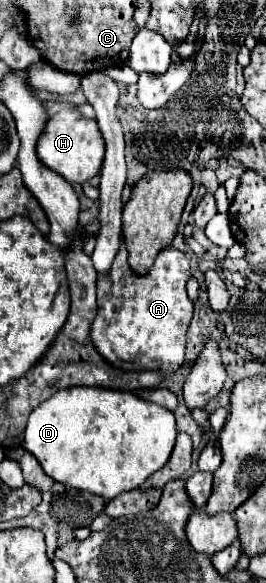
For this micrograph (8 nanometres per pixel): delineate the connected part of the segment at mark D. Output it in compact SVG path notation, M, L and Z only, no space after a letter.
M68 387L54 393L30 413L24 435L24 449L28 449L38 459L44 473L54 481L80 491L88 491L92 495L100 495L110 501L124 491L138 489L148 475L166 465L176 441L176 433L176 419L172 411L144 401L128 391L112 391L102 387Z

